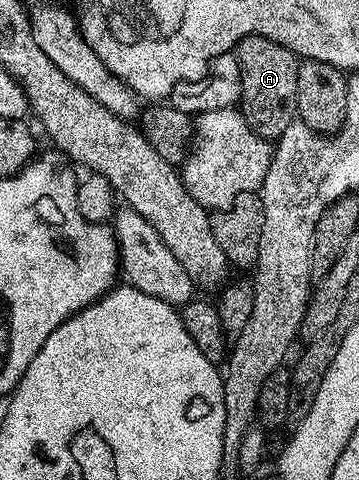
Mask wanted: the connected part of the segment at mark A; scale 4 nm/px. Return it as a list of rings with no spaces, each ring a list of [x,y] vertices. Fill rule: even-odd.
[[[262,35],[243,37],[236,45],[235,54],[241,70],[239,110],[256,135],[276,141],[280,139],[283,129],[287,129],[287,125],[295,119],[298,56]]]

